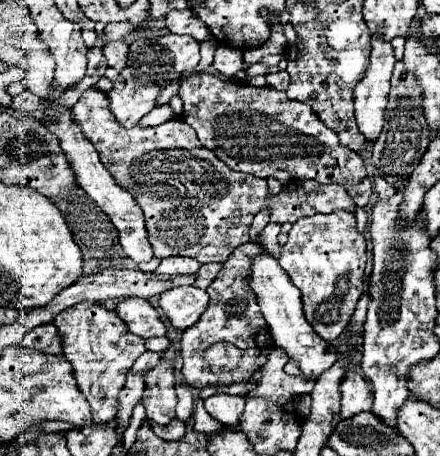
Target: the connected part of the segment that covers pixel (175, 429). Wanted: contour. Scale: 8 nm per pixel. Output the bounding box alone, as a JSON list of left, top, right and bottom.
[150,418,186,440]

